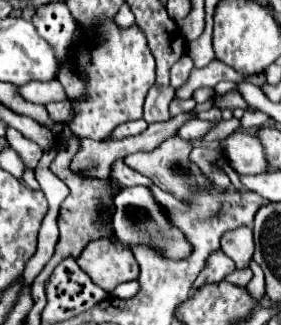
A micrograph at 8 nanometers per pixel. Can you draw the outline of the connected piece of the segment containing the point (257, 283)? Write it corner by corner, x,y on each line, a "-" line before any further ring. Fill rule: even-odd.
251,262
251,270
253,270
253,278
247,284
247,292
249,296
253,296
255,302
261,302
265,296
265,282
263,282
263,270
259,268
259,264

